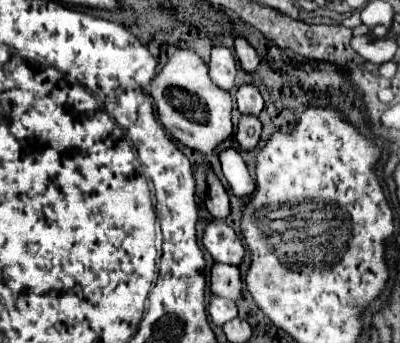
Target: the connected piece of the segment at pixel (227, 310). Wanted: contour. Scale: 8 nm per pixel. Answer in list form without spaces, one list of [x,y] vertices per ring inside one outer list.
[[[212,296],[210,298],[210,304],[208,304],[208,314],[210,314],[210,320],[218,326],[222,326],[226,320],[232,320],[236,318],[236,304],[232,300],[226,300],[226,298],[220,298],[220,296]]]

